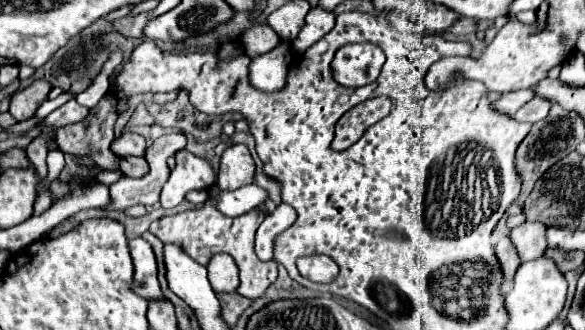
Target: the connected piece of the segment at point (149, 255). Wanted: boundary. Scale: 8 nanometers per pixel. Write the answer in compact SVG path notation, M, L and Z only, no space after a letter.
M132 238L128 244L130 244L132 264L134 264L134 276L132 276L134 294L142 296L148 302L164 300L164 294L156 278L158 270L156 270L156 256L152 246L142 238Z

